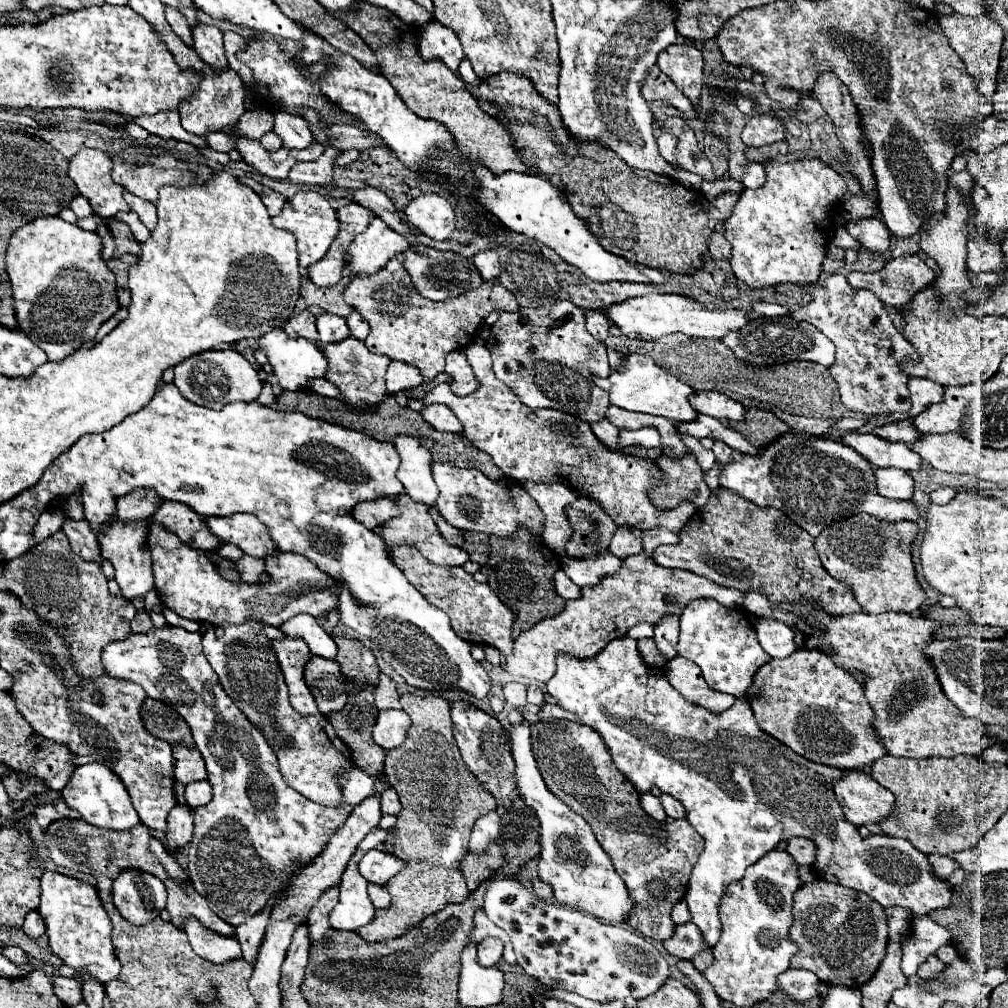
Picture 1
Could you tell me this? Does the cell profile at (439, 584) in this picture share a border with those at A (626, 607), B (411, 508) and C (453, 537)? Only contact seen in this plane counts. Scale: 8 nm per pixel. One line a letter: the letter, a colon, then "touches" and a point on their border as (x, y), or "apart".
A: touches (512, 648)
B: touches (424, 556)
C: apart

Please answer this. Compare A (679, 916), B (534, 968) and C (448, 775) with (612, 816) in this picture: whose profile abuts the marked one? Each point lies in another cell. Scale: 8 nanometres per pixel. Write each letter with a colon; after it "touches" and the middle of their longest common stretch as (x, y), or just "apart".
A: touches (672, 910)
B: touches (642, 934)
C: apart

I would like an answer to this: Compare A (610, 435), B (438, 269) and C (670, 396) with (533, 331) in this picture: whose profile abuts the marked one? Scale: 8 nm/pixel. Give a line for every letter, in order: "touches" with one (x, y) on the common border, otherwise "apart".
A: touches (598, 420)
B: apart
C: touches (601, 387)

